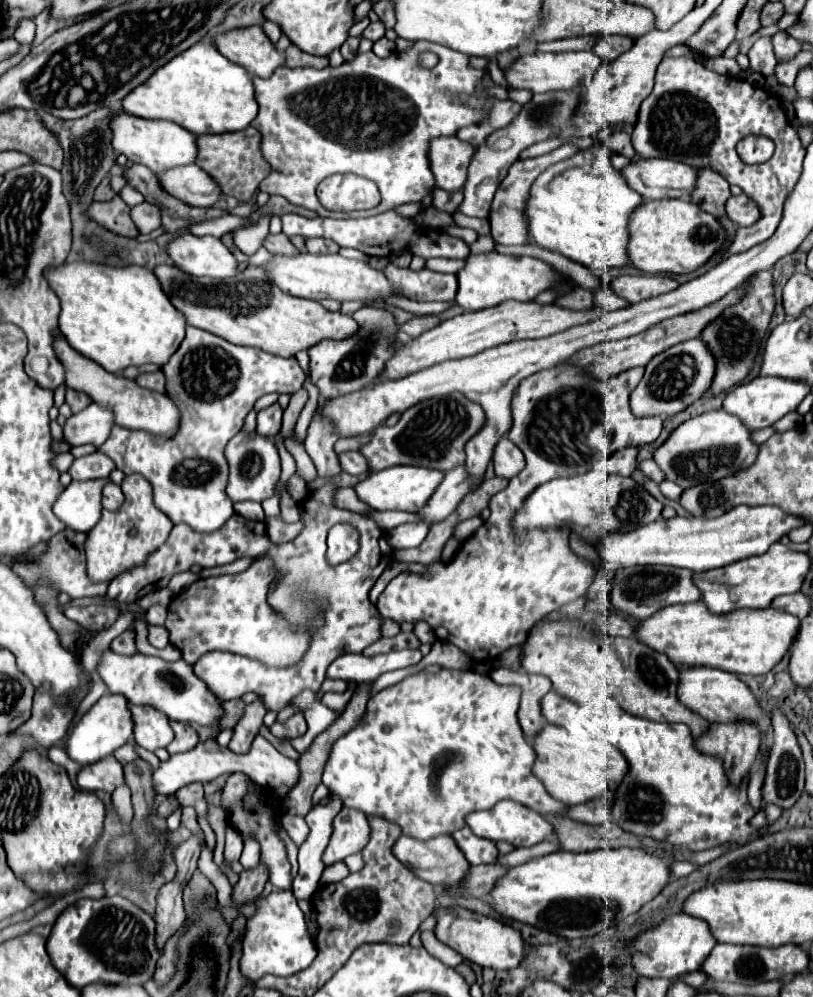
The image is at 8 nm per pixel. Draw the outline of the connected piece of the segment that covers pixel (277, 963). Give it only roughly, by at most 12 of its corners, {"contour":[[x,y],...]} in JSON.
{"contour":[[288,891],[260,897],[239,961],[251,981],[316,957]]}

